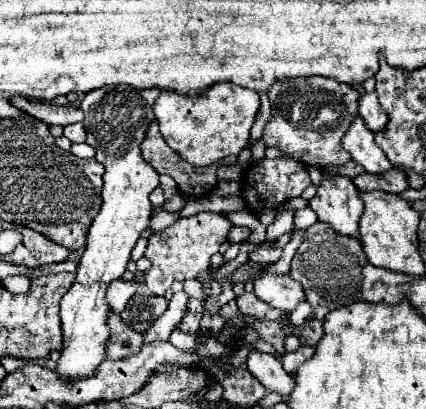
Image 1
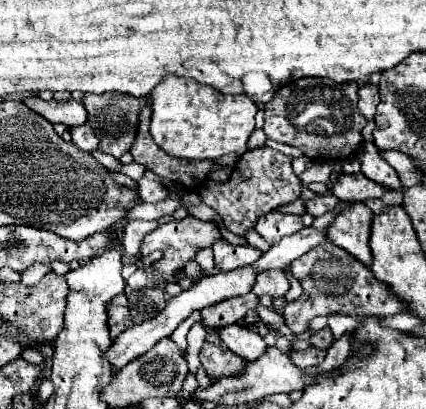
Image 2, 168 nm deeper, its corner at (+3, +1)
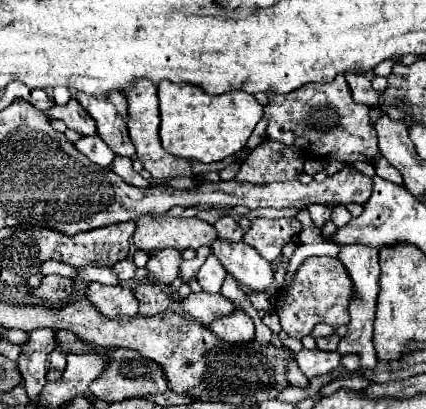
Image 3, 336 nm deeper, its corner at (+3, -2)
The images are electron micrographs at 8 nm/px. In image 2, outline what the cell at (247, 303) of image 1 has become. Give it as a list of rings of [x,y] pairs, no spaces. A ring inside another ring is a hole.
[[[247,293],[243,297],[231,297],[227,301],[207,307],[207,309],[201,309],[201,317],[205,317],[207,327],[221,329],[221,327],[241,321],[247,311],[257,309],[257,307],[259,307],[259,299],[255,297],[255,293]]]

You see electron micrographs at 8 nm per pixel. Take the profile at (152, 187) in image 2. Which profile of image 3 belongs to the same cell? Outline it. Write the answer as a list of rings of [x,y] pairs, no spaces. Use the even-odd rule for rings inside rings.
[[[115,156],[113,164],[111,164],[111,170],[115,170],[115,174],[119,174],[119,176],[121,176],[127,184],[131,184],[131,186],[139,186],[139,188],[151,186],[151,182],[147,182],[139,172],[133,170],[133,162],[131,162],[131,158]]]

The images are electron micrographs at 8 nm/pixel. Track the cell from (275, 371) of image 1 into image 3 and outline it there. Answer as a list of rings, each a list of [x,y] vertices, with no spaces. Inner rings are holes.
[[[243,310],[231,312],[231,316],[223,316],[215,320],[209,328],[227,342],[249,342],[255,338],[253,320]]]

